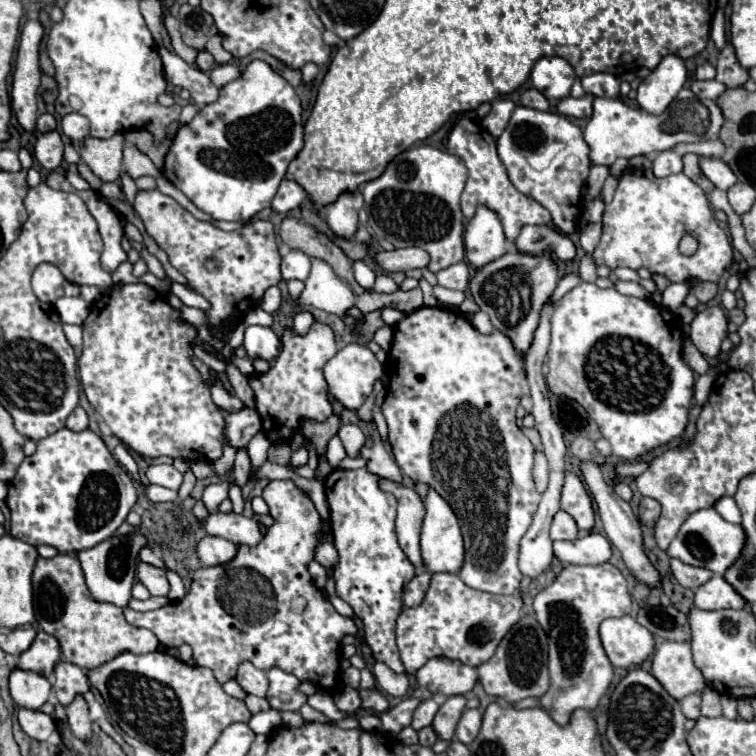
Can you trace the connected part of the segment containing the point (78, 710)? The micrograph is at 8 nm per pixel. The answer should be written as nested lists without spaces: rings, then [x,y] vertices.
[[[76,695],[70,705],[66,705],[66,723],[70,725],[72,733],[86,741],[92,735],[92,721],[88,717],[88,705],[82,695]]]

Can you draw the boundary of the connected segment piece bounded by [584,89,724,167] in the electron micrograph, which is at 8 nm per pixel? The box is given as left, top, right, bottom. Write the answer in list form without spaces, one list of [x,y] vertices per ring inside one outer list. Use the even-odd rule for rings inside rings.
[[[682,89],[662,115],[644,113],[644,109],[616,99],[596,99],[594,115],[584,129],[584,141],[590,147],[590,163],[610,167],[618,157],[630,159],[634,155],[656,155],[680,143],[702,143],[716,139],[722,123],[722,111],[716,101],[700,99],[690,89]]]

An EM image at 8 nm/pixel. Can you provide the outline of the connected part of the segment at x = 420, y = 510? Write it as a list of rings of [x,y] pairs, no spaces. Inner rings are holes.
[[[380,481],[380,485],[386,491],[392,491],[392,495],[398,499],[398,515],[396,515],[396,533],[398,543],[402,551],[408,555],[408,559],[414,563],[414,567],[422,565],[420,557],[420,525],[424,519],[424,503],[420,495],[406,485],[394,483],[394,481]]]

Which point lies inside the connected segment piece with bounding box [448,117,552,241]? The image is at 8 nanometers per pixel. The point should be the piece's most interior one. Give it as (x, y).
(488, 184)

